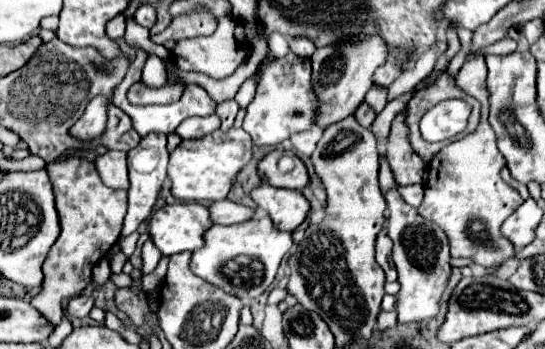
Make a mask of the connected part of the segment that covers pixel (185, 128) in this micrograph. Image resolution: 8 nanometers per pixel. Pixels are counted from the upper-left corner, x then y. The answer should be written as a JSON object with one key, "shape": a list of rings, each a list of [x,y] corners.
{"shape":[[[207,115],[207,117],[189,117],[187,121],[183,121],[179,125],[179,129],[175,133],[179,133],[183,139],[191,139],[191,137],[203,137],[207,133],[213,133],[215,129],[219,129],[219,117],[217,115]]]}

